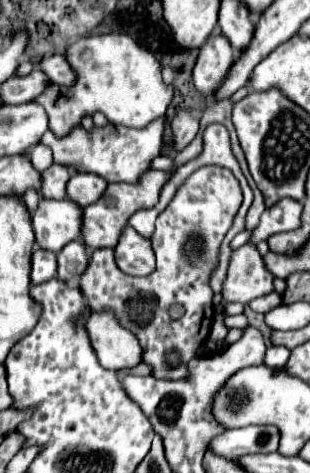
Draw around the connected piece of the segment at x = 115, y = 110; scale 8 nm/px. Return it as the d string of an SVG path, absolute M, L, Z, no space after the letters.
M128 34L78 38L68 48L66 58L78 72L78 82L72 88L50 84L44 94L36 98L36 102L48 112L48 126L56 136L68 134L80 124L84 114L94 112L102 112L114 124L144 128L152 120L164 116L174 98L174 86L164 84L162 80L162 64L150 54L150 50L138 46L134 38L128 38Z

